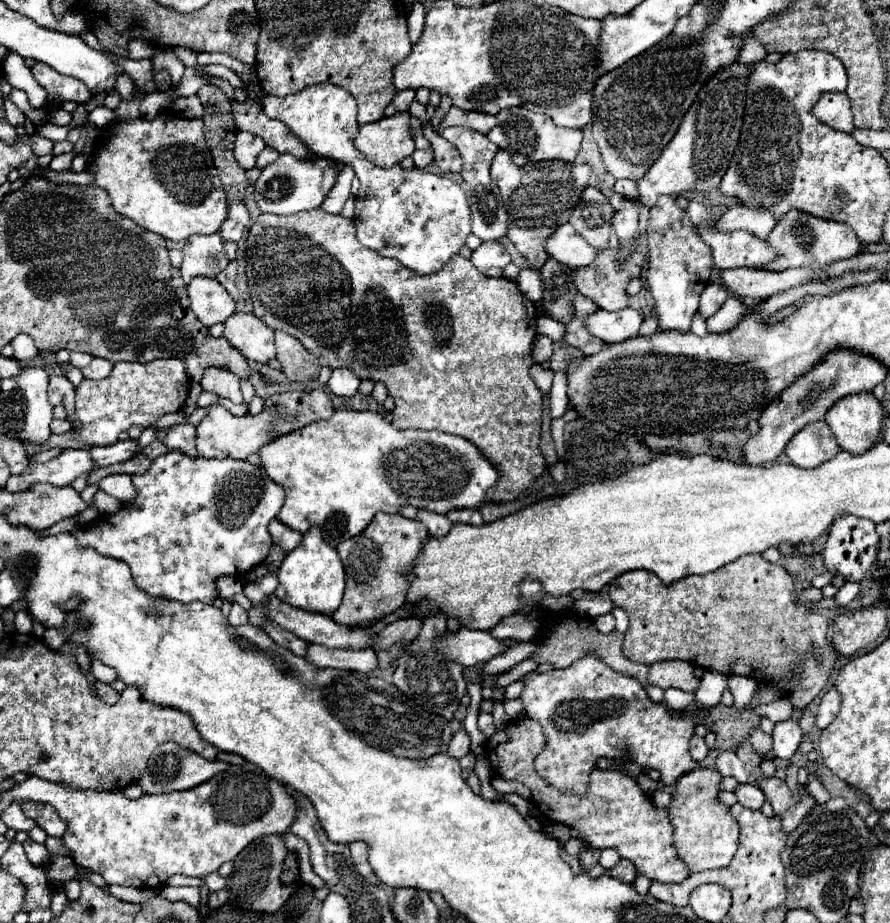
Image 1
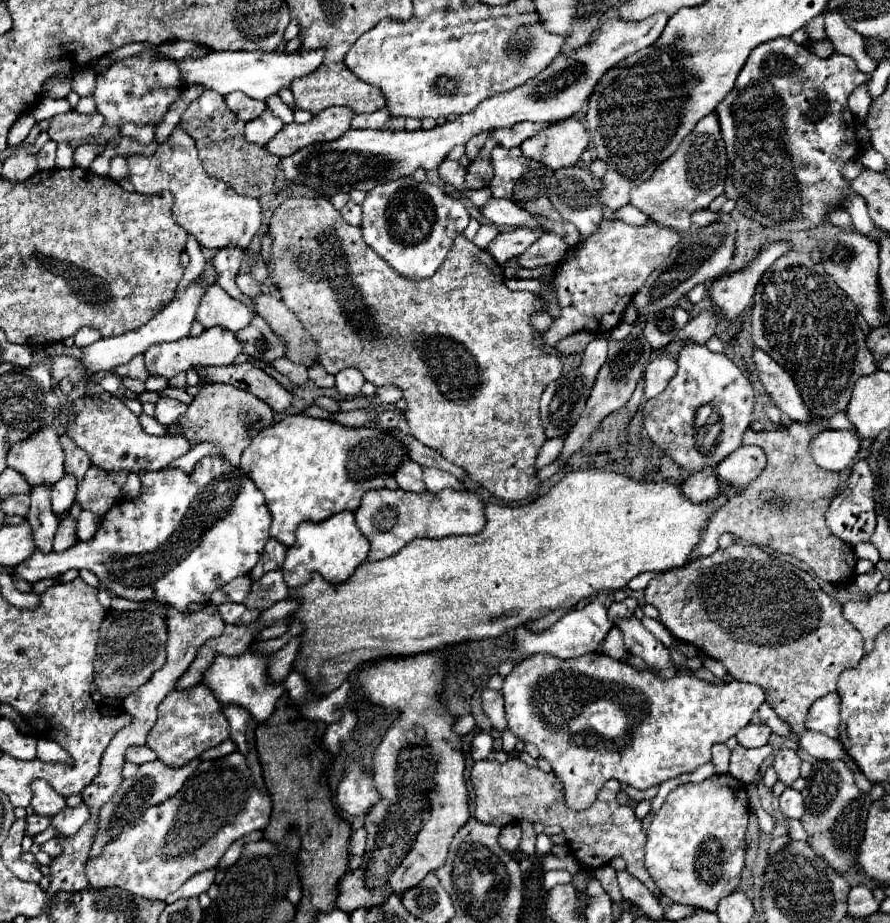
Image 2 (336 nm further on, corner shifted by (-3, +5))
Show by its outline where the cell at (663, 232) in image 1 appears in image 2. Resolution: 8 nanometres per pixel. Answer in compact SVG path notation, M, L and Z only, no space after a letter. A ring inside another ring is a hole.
M687 341L677 359L679 367L675 377L669 381L667 389L657 397L645 401L643 405L643 427L651 441L673 461L687 469L703 469L707 463L721 461L741 445L741 435L751 423L751 413L755 405L755 393L749 379L739 371L739 367L727 359L723 353L713 353L705 345ZM701 405L713 405L721 415L719 443L709 453L701 453L695 445L693 421Z

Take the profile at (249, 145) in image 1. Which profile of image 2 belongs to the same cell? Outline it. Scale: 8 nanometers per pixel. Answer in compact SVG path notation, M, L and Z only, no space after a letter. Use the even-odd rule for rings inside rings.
M265 111L259 119L253 119L245 125L245 141L255 143L259 147L265 147L271 137L277 135L277 131L283 127L283 123L273 117L269 111Z

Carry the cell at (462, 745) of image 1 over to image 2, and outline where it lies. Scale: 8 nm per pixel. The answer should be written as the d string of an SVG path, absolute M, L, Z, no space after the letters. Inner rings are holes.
M487 731L475 733L475 737L473 737L473 741L471 741L471 757L473 757L475 761L485 759L485 757L491 753L491 749L493 749L493 739L491 739L491 735L489 735Z

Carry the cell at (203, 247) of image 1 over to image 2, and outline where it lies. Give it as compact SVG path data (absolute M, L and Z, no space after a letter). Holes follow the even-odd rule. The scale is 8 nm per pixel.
M199 277L199 279L195 279L185 291L177 293L177 295L171 299L171 303L169 303L167 307L163 307L163 309L155 315L155 319L151 319L147 325L143 325L143 327L135 329L135 331L123 333L123 335L119 335L119 337L99 339L97 343L85 347L85 349L83 349L83 357L79 359L79 369L81 369L87 377L91 377L91 375L95 375L95 373L99 373L99 371L109 371L109 369L113 369L113 367L117 367L117 365L127 363L127 361L133 359L135 355L145 353L151 345L165 343L165 341L179 341L179 339L183 339L183 337L189 337L191 323L195 321L197 307L199 307L199 303L201 303L201 297L203 297L205 289L207 289L205 281Z

